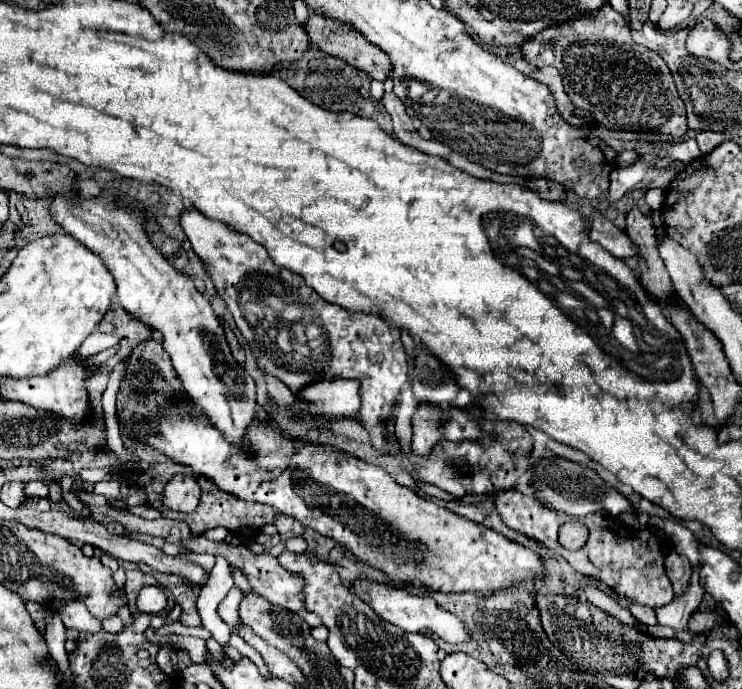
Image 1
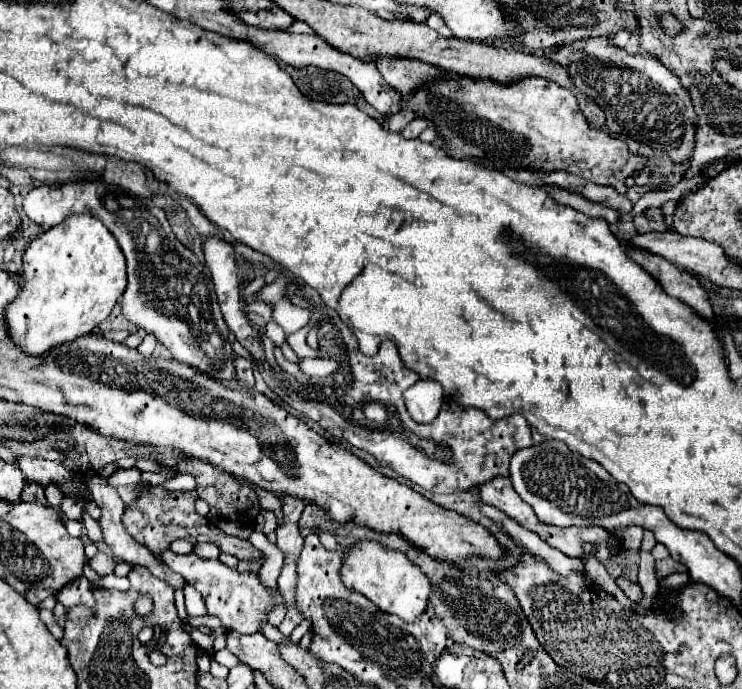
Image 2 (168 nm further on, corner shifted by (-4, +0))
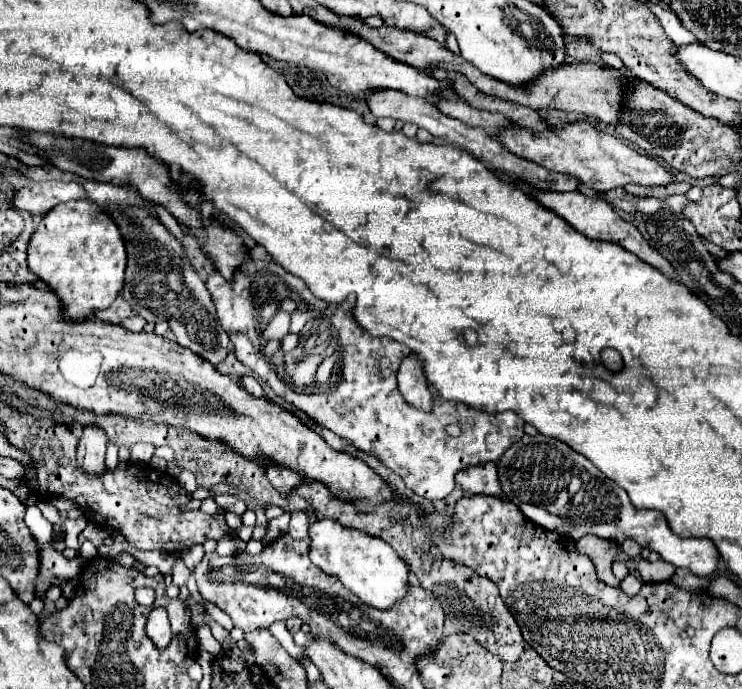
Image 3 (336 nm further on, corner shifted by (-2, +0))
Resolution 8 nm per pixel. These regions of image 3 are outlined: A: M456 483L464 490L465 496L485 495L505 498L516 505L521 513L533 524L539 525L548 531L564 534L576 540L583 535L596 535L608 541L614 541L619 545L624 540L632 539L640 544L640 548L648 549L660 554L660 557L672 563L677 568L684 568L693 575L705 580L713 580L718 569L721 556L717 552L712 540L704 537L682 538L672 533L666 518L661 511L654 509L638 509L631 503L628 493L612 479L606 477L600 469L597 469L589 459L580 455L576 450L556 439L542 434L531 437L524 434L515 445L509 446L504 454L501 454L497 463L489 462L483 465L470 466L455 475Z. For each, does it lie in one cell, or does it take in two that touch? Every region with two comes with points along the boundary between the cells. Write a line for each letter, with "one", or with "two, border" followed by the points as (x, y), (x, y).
A: two, border (497, 463), (496, 471), (500, 489), (505, 497)

